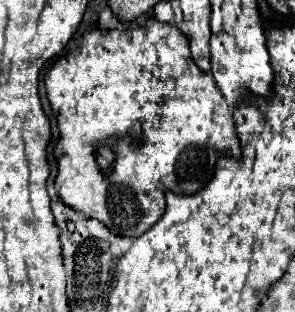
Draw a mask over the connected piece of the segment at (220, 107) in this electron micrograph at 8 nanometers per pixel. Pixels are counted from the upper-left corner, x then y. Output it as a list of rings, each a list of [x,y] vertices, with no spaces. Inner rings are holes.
[[[153,16],[145,22],[145,26],[139,26],[137,30],[101,30],[99,26],[89,28],[83,34],[81,46],[77,50],[71,50],[69,54],[57,58],[53,62],[53,66],[45,72],[45,88],[47,88],[47,98],[53,110],[53,116],[57,120],[57,130],[59,130],[59,138],[55,144],[55,158],[57,158],[57,178],[55,178],[55,190],[59,192],[61,200],[71,206],[77,212],[83,212],[89,218],[97,218],[101,220],[109,230],[113,230],[115,234],[123,234],[123,236],[141,236],[143,232],[147,232],[147,228],[151,228],[165,210],[165,190],[169,188],[171,192],[177,194],[191,194],[197,192],[203,184],[207,184],[207,180],[211,180],[213,172],[215,172],[215,162],[221,156],[235,156],[239,158],[241,150],[239,150],[239,138],[235,134],[235,124],[233,124],[233,116],[229,110],[227,100],[221,96],[213,76],[209,72],[203,72],[197,68],[195,62],[191,62],[191,52],[189,52],[189,40],[183,32],[179,32],[175,26],[167,24],[167,22],[157,22]]]

